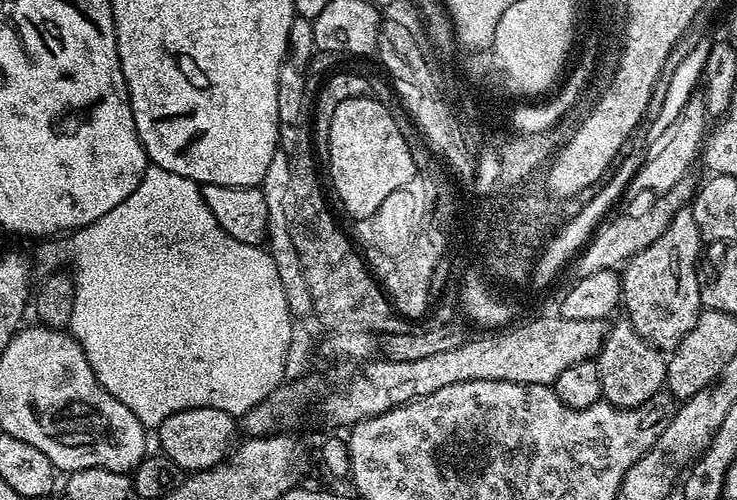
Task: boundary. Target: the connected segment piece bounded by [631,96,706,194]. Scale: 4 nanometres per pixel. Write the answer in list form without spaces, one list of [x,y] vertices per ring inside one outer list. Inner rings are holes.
[[[700,96],[693,97],[686,102],[678,118],[675,118],[661,137],[654,141],[647,141],[641,168],[636,172],[631,187],[640,194],[663,194],[669,192],[678,182],[686,179],[692,163],[695,160],[697,163],[702,152],[702,145],[706,140],[704,120],[706,121],[704,99]]]

